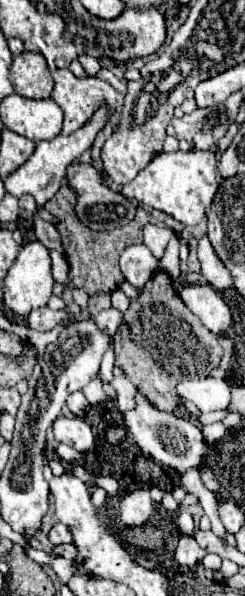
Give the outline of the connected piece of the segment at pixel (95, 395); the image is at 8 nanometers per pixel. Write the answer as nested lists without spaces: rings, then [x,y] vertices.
[[[92,378],[92,384],[86,384],[84,386],[84,396],[88,398],[90,404],[98,404],[98,402],[104,402],[106,400],[106,394],[102,390],[100,378]]]

